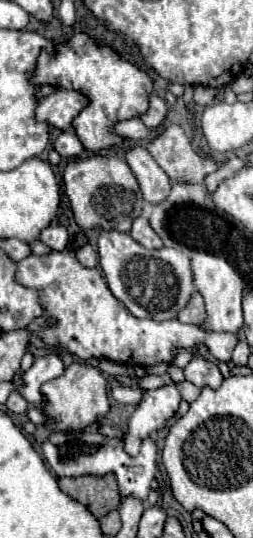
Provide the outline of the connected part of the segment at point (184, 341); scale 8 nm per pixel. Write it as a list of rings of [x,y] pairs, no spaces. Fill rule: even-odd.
[[[51,251],[47,255],[27,255],[17,261],[17,283],[35,289],[43,313],[25,327],[51,347],[63,347],[81,361],[109,359],[119,365],[149,367],[171,363],[177,349],[207,347],[217,361],[229,361],[237,345],[235,333],[207,333],[201,327],[177,321],[157,323],[153,319],[137,319],[127,307],[113,297],[103,275],[97,269],[83,267],[75,255],[65,251]],[[51,319],[51,323],[47,323]]]

